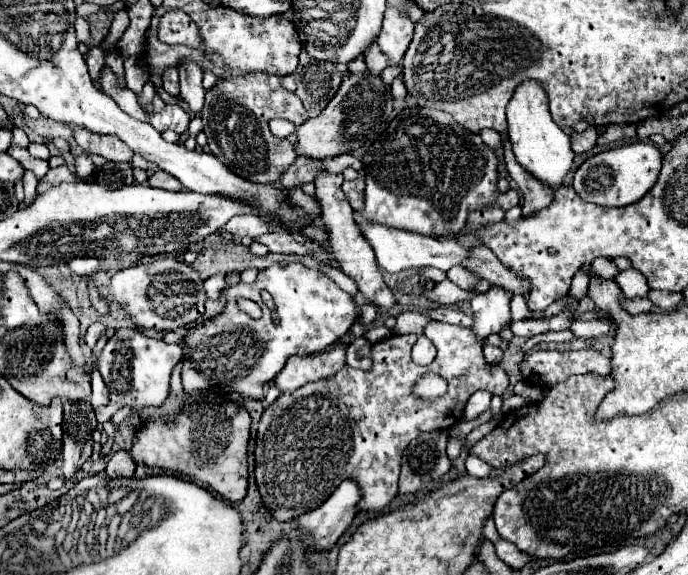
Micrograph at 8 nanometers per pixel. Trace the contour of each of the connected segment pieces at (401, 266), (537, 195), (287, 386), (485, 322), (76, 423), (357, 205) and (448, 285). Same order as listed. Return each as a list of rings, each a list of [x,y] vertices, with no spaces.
[[[354,212],[354,222],[358,224],[364,238],[370,242],[370,246],[376,254],[378,266],[392,274],[408,270],[408,268],[426,268],[426,266],[446,272],[452,266],[460,264],[462,258],[466,258],[466,254],[470,252],[470,250],[458,246],[454,240],[438,240],[438,238],[430,238],[430,236],[422,236],[422,234],[412,234],[408,230],[398,230],[398,228],[376,224],[376,222],[364,218],[362,212]]]
[[[502,134],[502,142],[504,142],[504,162],[506,162],[506,168],[508,168],[508,174],[518,184],[518,190],[524,196],[522,214],[524,216],[530,216],[532,212],[538,212],[538,210],[550,206],[554,190],[550,186],[546,188],[546,184],[542,184],[540,180],[536,180],[528,170],[524,170],[516,162],[516,158],[512,154],[510,140],[508,140],[508,134]]]
[[[334,344],[328,350],[310,356],[292,356],[276,376],[276,386],[282,392],[292,392],[306,382],[316,382],[334,376],[346,364],[348,344]]]
[[[490,286],[490,290],[484,294],[472,298],[472,330],[478,334],[478,338],[484,340],[488,334],[497,334],[511,324],[511,296],[511,292],[500,286]]]
[[[64,400],[64,478],[72,480],[92,454],[92,434],[98,426],[88,400]]]
[[[356,178],[352,182],[344,182],[342,190],[350,202],[350,206],[354,210],[362,210],[364,208],[364,178]]]
[[[450,280],[438,282],[434,290],[425,290],[424,295],[428,300],[434,300],[434,302],[440,302],[440,304],[446,304],[446,306],[452,306],[452,304],[456,304],[460,300],[468,300],[470,298],[470,294],[466,290],[460,290]]]

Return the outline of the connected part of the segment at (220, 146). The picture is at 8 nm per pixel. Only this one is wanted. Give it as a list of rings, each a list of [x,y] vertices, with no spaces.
[[[234,70],[232,74],[222,76],[214,88],[206,90],[202,122],[204,122],[204,134],[208,136],[210,152],[234,174],[246,180],[260,184],[278,182],[280,174],[284,174],[288,166],[296,160],[294,146],[284,138],[272,136],[268,128],[268,120],[272,118],[286,118],[296,126],[308,118],[300,98],[294,92],[282,88],[280,78],[274,74],[266,72],[246,74]]]

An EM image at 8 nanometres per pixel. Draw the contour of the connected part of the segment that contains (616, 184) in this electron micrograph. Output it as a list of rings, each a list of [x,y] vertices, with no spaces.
[[[638,142],[622,148],[614,148],[608,152],[600,152],[592,158],[588,158],[574,174],[574,190],[580,198],[586,202],[608,206],[608,208],[620,208],[638,202],[646,190],[650,190],[656,184],[656,178],[662,168],[662,154],[656,146]]]

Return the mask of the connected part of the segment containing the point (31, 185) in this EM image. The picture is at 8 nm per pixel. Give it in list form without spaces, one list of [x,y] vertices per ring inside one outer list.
[[[26,172],[24,174],[24,194],[26,194],[26,204],[30,204],[36,196],[36,184],[38,184],[38,178],[32,174],[32,172]]]

